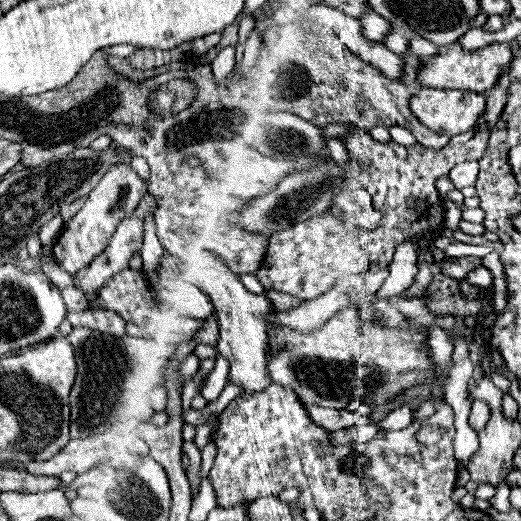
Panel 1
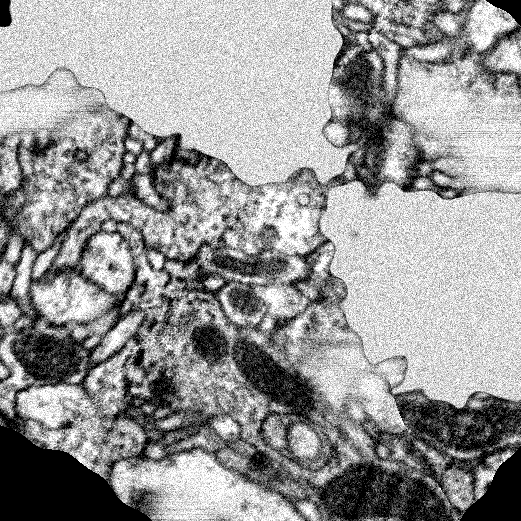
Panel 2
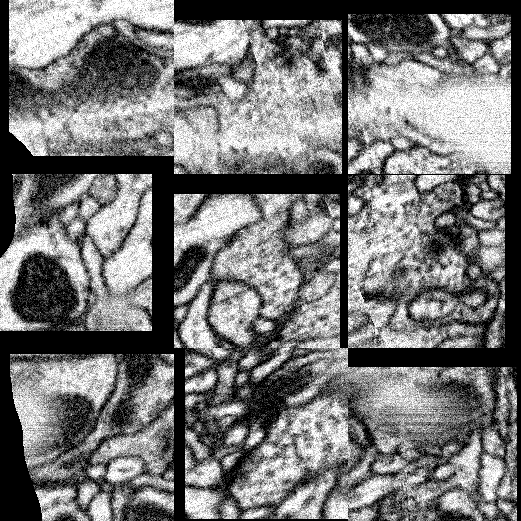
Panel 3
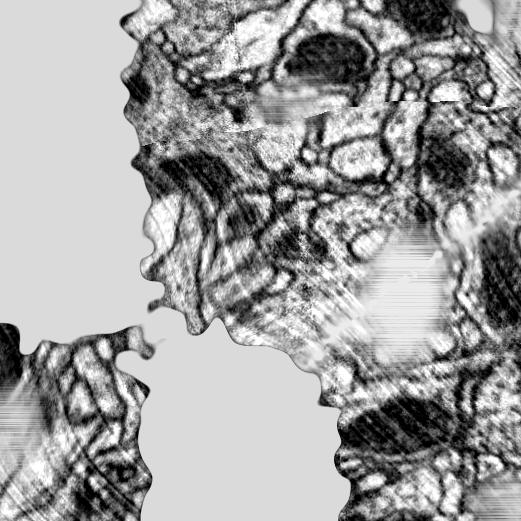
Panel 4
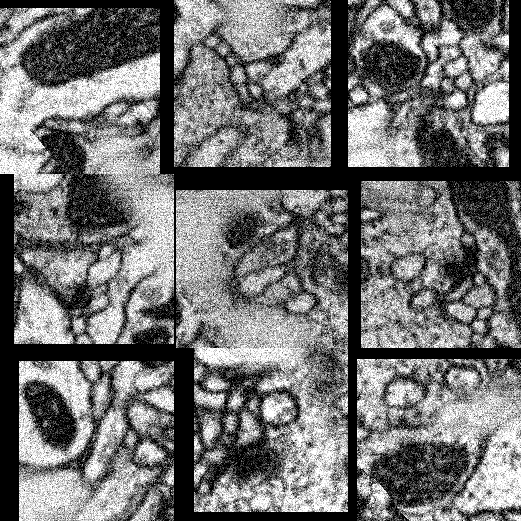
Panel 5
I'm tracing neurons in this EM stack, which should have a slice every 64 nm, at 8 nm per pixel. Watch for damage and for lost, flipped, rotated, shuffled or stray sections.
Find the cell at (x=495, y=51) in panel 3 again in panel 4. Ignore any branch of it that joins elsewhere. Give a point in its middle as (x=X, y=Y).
(x=431, y=67)

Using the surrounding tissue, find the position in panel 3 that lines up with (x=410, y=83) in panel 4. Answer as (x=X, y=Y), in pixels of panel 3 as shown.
(x=486, y=64)

